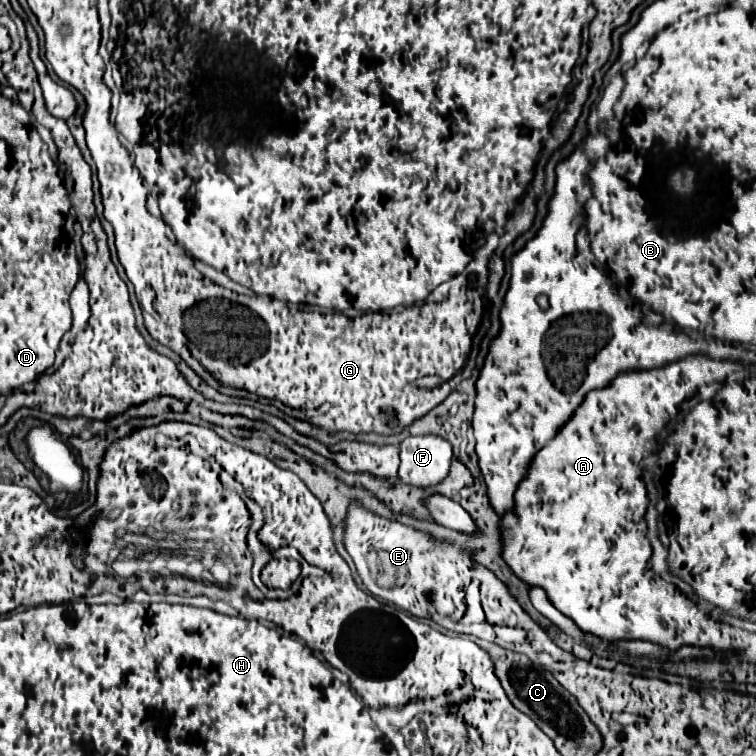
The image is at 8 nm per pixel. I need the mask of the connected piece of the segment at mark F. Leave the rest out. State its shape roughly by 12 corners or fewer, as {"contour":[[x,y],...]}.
{"contour":[[440,436],[400,444],[400,480],[416,488],[440,484],[452,446]]}

